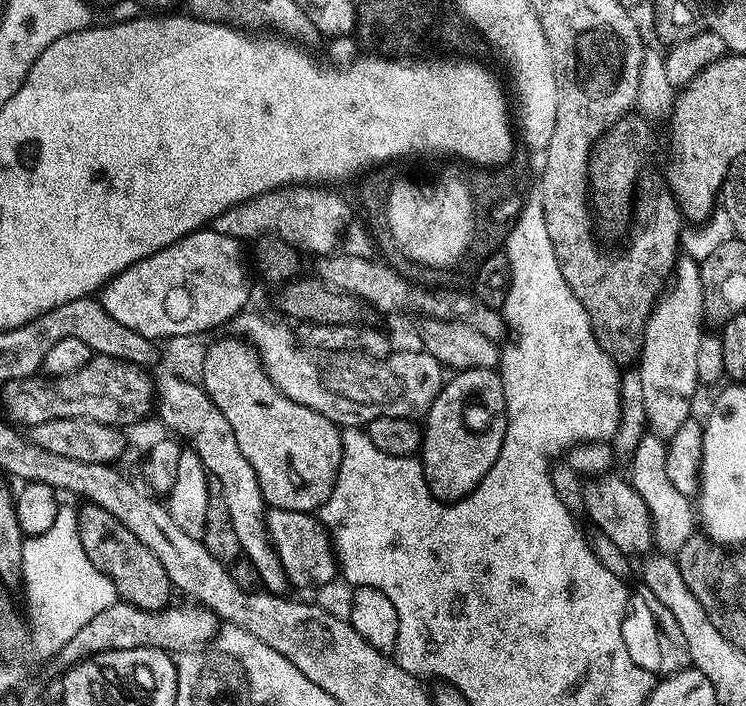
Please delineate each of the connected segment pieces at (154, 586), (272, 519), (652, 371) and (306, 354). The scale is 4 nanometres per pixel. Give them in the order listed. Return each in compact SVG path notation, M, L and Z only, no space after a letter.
M85 503L81 512L75 513L78 522L78 538L82 542L82 550L86 550L86 558L97 568L102 575L114 582L114 590L117 597L125 604L133 604L142 610L157 612L169 607L174 589L166 570L162 570L162 562L150 554L114 514L102 510L102 506Z
M268 508L264 521L268 527L268 539L272 541L278 558L288 575L289 585L295 588L320 588L338 576L338 561L334 544L325 527L315 515L281 508Z
M679 257L669 284L647 318L636 368L642 381L647 425L651 433L662 439L676 434L678 427L691 417L692 400L700 386L697 355L705 316L699 263L693 257Z
M245 310L230 321L231 335L243 338L260 355L260 367L283 396L318 410L338 426L366 426L379 416L420 418L427 413L446 379L445 369L429 352L393 350L386 358L370 360L350 352L322 352L301 346L289 325L275 324L253 310Z

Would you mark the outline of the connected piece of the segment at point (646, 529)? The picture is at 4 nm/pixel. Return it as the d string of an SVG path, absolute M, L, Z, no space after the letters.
M605 474L583 481L585 494L583 515L589 516L596 523L595 531L606 534L606 538L610 538L610 542L614 542L614 546L618 546L618 550L622 550L625 556L635 558L641 555L640 557L643 557L651 553L654 548L650 510L642 494L634 490L631 479L624 477L623 480L616 475Z

